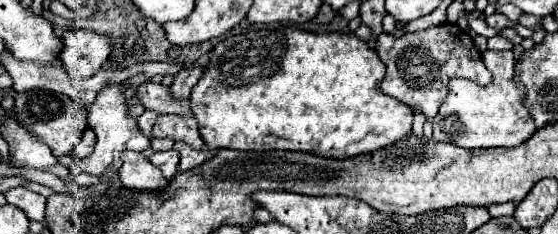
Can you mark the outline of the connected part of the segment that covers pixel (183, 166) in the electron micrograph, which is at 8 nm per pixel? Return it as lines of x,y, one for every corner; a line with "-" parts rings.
182,141
176,143
174,147
180,153
180,171
190,171
194,167
200,167
202,163
206,163
208,159
212,159
216,155
216,151
210,151
210,149
196,151
196,149
192,149
190,145
186,145

